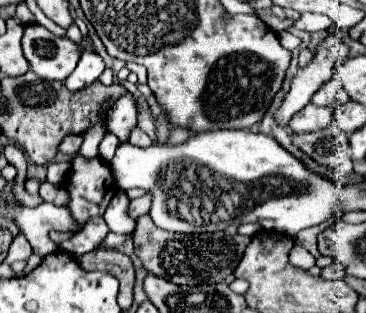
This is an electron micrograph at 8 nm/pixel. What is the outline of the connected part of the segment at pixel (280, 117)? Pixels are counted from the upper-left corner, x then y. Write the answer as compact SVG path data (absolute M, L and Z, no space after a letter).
M337 34L327 36L315 50L313 60L299 68L291 80L291 88L283 98L283 104L275 112L275 122L279 126L287 126L291 116L297 114L311 102L313 92L321 88L321 84L329 82L337 64L343 64L349 58L349 46L341 42Z

